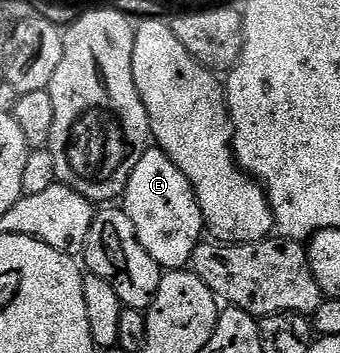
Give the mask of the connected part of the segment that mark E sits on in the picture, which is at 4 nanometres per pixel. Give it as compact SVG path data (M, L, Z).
M150 148L143 156L139 156L139 164L135 164L135 172L131 172L131 180L127 180L125 185L123 209L135 228L139 244L143 244L147 256L151 256L151 260L155 260L162 271L184 270L192 263L194 252L203 242L201 234L205 230L205 221L192 184L187 176L183 176L183 172L179 172L179 168L175 168L175 164L162 150Z

